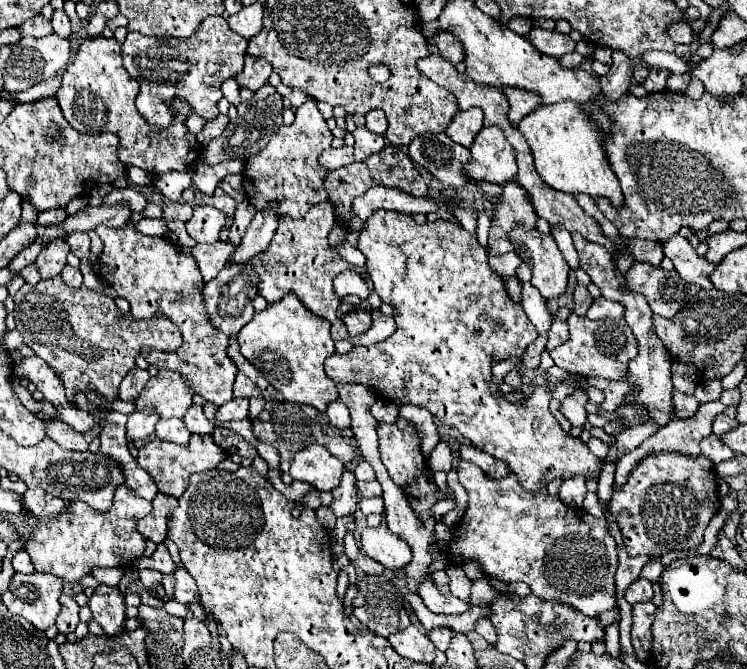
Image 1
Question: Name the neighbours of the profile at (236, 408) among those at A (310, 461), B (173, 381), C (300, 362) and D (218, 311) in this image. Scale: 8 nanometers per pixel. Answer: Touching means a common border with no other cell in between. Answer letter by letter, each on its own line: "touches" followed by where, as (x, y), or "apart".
A: apart
B: apart
C: apart
D: apart

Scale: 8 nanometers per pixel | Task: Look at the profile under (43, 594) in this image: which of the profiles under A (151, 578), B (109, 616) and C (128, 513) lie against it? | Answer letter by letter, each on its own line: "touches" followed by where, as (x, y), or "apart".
A: apart
B: apart
C: touches (50, 573)

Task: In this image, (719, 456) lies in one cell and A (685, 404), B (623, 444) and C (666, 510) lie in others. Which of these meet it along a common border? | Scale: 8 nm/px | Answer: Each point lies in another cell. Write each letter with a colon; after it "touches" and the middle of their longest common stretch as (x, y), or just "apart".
A: apart
B: apart
C: touches (707, 458)

